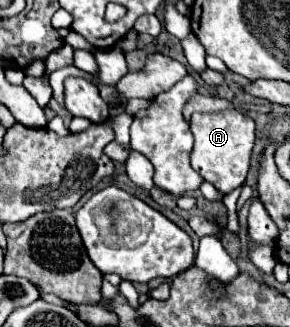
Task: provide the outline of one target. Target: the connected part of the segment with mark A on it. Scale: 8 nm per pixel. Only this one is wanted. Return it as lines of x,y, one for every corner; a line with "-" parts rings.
225,109
217,113
193,113
191,129
195,135
195,147
191,151
191,167
221,193
231,193
241,187
247,171
251,149
255,143
255,123
239,109

